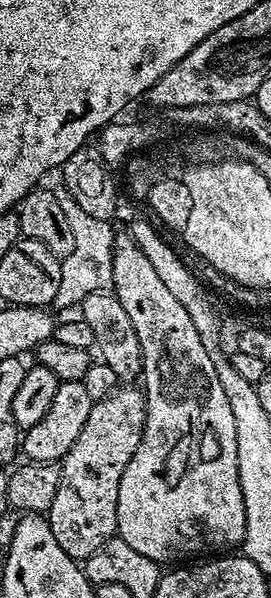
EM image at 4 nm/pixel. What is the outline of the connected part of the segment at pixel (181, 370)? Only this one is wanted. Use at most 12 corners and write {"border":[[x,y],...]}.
{"border":[[131,233],[113,286],[148,419],[118,537],[159,564],[243,547],[234,412]]}

